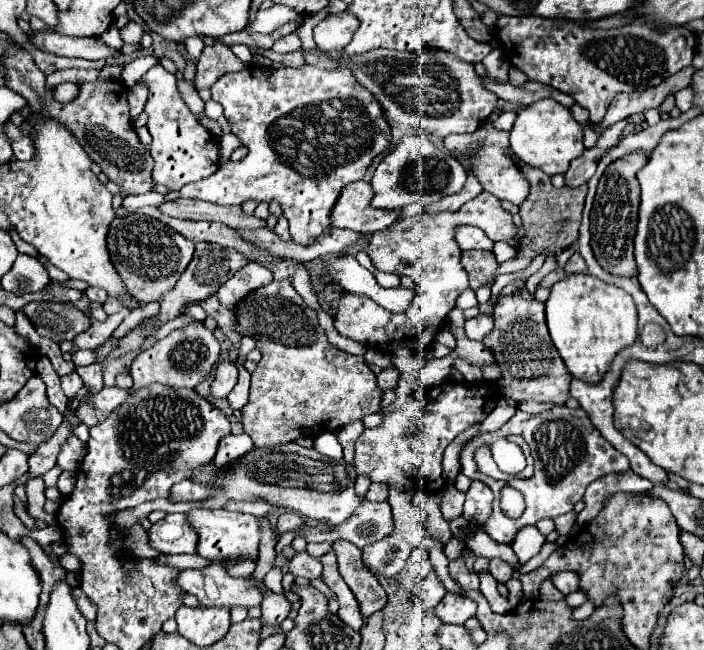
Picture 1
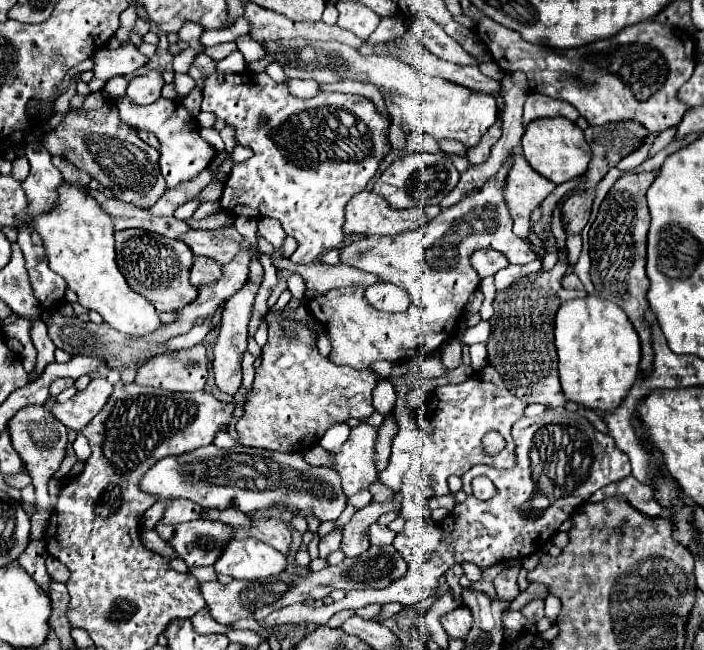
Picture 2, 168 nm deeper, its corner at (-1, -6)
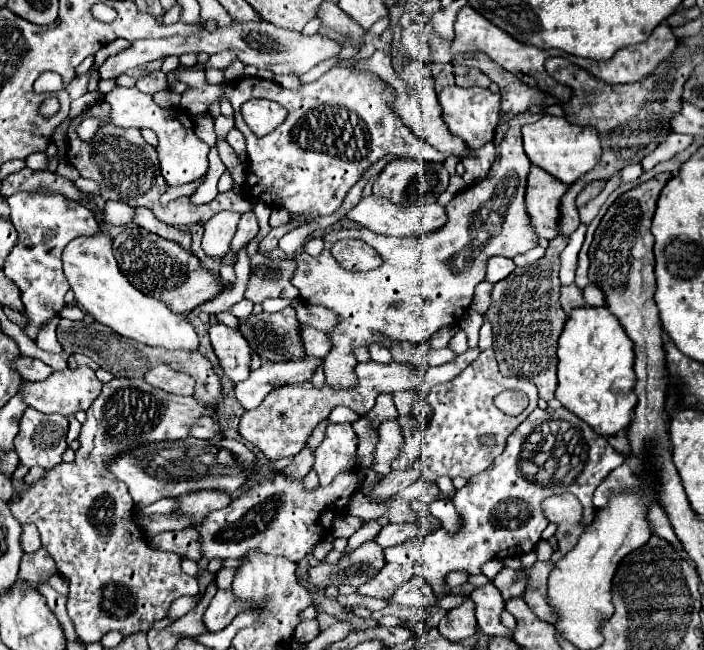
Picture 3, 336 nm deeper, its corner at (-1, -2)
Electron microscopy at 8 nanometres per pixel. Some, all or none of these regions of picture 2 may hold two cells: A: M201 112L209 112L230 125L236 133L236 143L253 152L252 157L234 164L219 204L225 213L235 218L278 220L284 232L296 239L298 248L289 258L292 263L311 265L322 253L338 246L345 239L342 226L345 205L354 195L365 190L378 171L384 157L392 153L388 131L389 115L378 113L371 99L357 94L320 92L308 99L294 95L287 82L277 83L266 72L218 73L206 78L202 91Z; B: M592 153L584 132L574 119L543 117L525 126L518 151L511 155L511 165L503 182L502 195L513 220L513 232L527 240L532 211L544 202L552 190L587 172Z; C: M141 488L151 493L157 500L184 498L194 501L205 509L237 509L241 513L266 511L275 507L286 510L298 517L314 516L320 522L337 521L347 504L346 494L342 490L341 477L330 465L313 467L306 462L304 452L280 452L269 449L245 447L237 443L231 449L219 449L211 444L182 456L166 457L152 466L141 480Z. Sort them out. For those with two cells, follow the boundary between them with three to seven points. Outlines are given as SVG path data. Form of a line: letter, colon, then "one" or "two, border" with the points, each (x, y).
A: one
B: two, border (519, 151), (535, 170), (556, 186)
C: one

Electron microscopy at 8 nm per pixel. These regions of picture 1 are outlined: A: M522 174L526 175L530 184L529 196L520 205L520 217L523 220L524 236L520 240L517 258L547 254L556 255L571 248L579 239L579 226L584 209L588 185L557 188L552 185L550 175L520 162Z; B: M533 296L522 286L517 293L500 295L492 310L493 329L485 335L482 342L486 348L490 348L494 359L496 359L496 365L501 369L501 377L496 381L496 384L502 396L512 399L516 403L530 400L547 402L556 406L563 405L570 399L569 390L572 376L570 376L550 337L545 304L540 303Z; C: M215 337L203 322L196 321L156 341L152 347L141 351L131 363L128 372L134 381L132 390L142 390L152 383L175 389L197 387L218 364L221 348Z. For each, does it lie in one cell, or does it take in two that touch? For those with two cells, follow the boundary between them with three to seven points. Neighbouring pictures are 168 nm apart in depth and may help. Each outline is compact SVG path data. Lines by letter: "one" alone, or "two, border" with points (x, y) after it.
A: one
B: one
C: one

